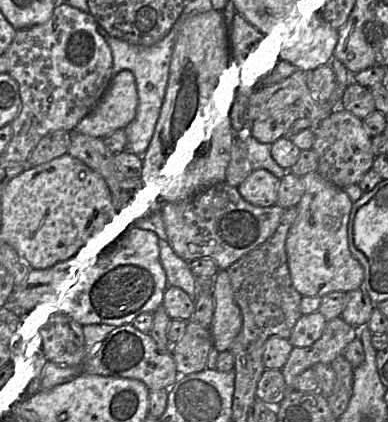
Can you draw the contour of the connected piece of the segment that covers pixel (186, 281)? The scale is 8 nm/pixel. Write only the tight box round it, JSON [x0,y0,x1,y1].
[157,235,196,302]

